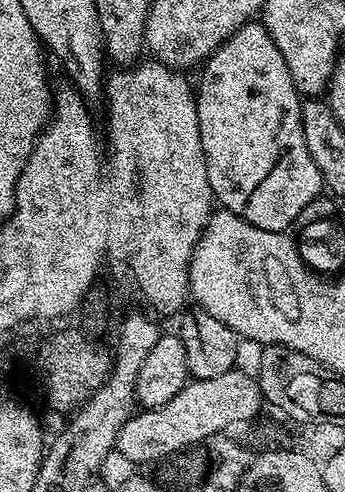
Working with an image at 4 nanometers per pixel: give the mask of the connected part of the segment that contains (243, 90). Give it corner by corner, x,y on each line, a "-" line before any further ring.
251,21
218,46
201,71
196,98
210,192
225,210
256,225
256,229
289,232
289,227
293,228
298,222
300,209
323,194
324,188
320,169
316,169
304,141
300,92
292,81
292,73
288,73
284,57
280,57
280,49
276,49
276,41
272,41
261,22

